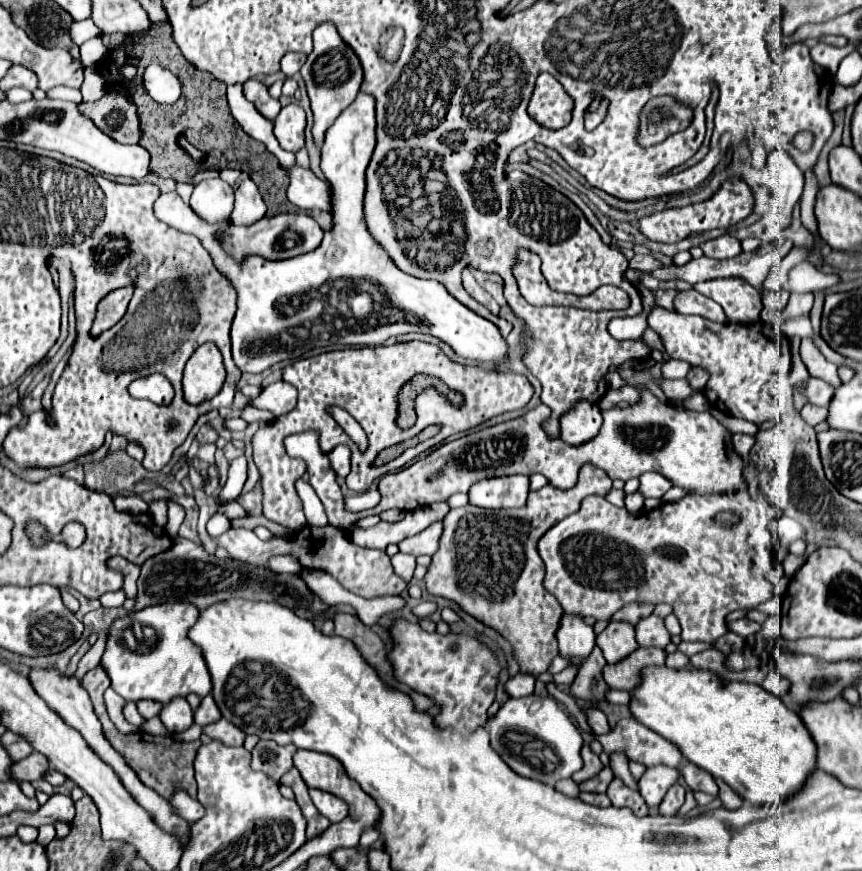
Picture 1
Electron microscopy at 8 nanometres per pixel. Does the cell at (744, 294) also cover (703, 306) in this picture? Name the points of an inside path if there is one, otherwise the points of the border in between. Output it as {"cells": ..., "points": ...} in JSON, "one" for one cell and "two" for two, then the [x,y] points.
{"cells":"two","points":[[693,288],[703,296],[719,303],[726,312],[727,318],[735,322]]}

